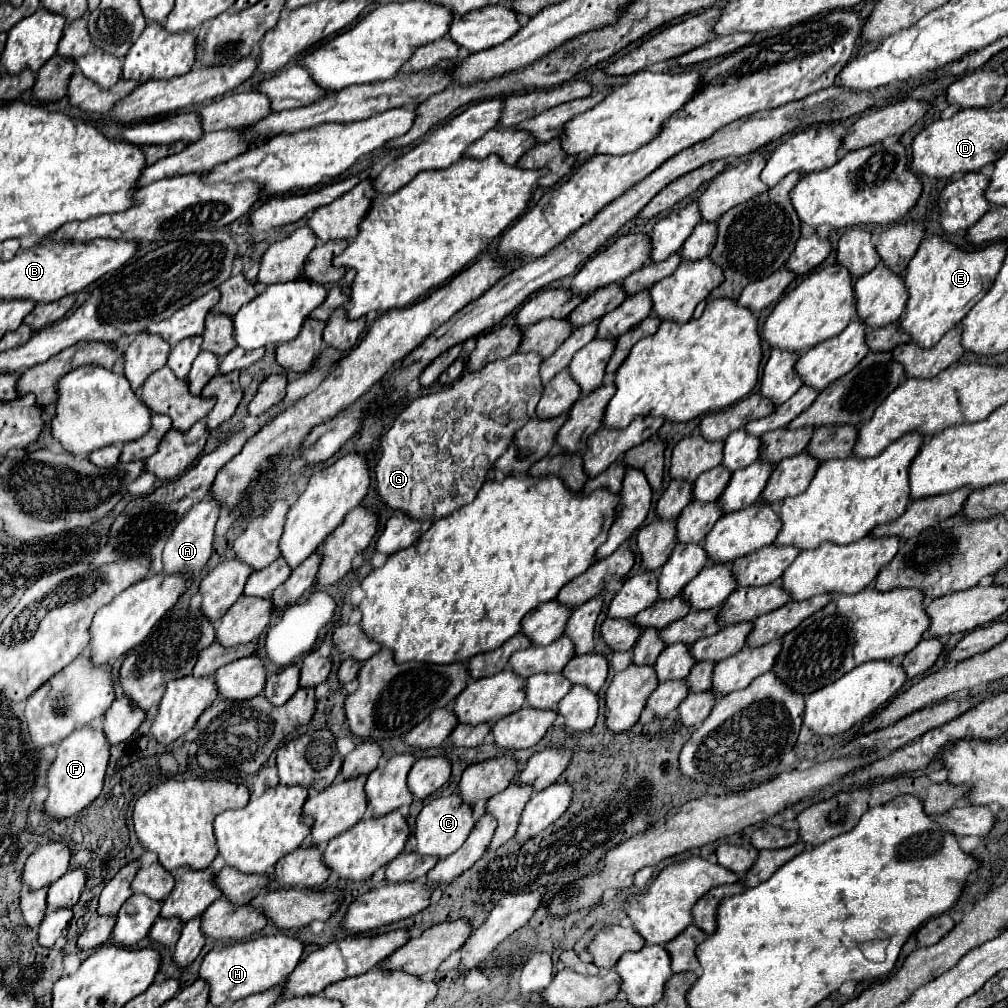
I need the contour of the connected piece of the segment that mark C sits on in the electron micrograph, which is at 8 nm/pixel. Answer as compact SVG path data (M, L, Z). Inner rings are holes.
M450 795L450 797L444 797L444 799L432 799L430 803L424 805L420 815L416 817L416 825L414 825L416 849L414 851L420 857L444 859L444 857L452 855L452 851L462 847L462 843L470 835L472 827L474 827L472 807L462 803L462 799L458 795Z

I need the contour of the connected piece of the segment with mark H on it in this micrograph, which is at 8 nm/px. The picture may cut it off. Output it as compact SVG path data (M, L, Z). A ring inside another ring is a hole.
M268 935L242 943L214 947L202 961L198 977L210 987L210 1003L214 1007L228 1007L230 1003L244 999L248 995L256 995L268 991L280 983L294 971L300 961L304 945L288 935Z

